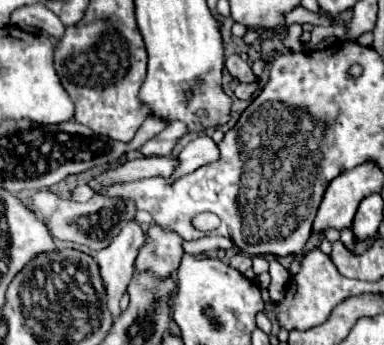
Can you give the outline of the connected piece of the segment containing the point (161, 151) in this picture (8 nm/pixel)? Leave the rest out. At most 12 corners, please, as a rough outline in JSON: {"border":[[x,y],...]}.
{"border":[[169,124],[139,152],[169,156],[187,134],[185,124]]}

